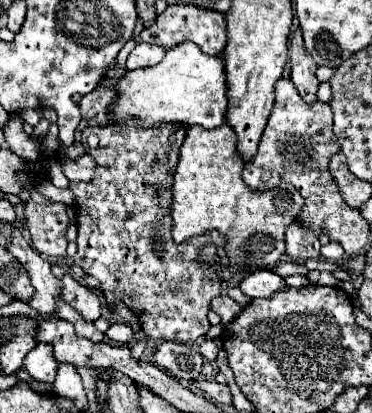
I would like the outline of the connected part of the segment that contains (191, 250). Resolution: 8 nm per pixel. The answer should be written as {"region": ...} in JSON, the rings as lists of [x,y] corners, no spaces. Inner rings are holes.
{"region":[[[161,125],[153,129],[109,129],[105,127],[87,127],[83,129],[83,147],[89,153],[97,167],[89,183],[69,183],[71,193],[75,195],[75,213],[77,213],[77,255],[75,265],[93,275],[105,293],[109,305],[115,301],[125,303],[139,319],[141,329],[153,339],[171,339],[171,341],[195,341],[205,337],[209,331],[207,311],[213,297],[221,295],[219,267],[205,269],[199,261],[199,249],[205,245],[215,245],[207,235],[185,241],[185,245],[173,245],[169,241],[169,197],[173,183],[173,169],[177,167],[177,153],[183,145],[187,127],[183,125]]]}

